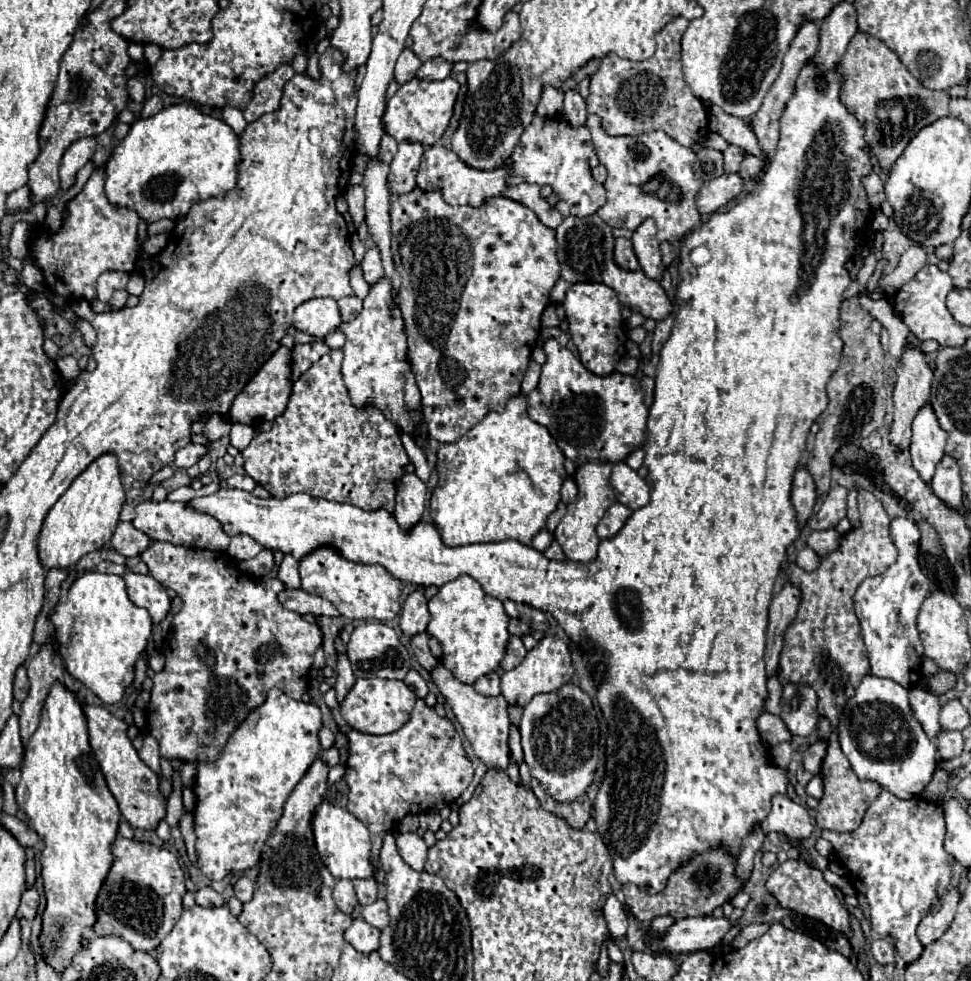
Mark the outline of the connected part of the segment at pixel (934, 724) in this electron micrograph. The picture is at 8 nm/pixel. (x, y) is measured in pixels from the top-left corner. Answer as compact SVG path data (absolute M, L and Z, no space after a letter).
M912 688L910 690L910 708L914 710L914 718L922 724L922 730L926 730L928 738L934 738L940 732L938 724L938 712L940 712L940 700L936 694Z

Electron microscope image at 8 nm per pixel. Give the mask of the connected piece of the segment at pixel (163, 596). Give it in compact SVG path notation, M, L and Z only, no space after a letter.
M126 572L124 582L126 582L128 598L136 606L146 608L150 612L154 624L160 624L170 610L170 598L168 598L166 588L148 574Z

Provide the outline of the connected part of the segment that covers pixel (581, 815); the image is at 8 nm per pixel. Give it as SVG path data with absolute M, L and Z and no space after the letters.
M532 778L532 792L536 794L536 798L540 800L540 804L542 804L544 810L548 810L548 812L564 818L564 820L566 820L572 828L576 828L576 830L584 828L586 822L588 822L590 816L592 816L592 804L590 804L590 800L588 800L586 794L580 796L580 798L578 798L576 802L572 802L572 804L556 804L550 796L544 794L544 790L540 788L540 784L538 784L534 778Z

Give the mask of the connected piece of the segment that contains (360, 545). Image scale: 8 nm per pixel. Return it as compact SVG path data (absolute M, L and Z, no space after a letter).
M810 60L802 70L800 70L800 74L798 74L798 78L796 78L796 86L794 86L794 94L792 94L792 98L788 100L788 104L786 104L786 108L784 108L784 114L782 114L782 118L780 118L780 142L778 142L778 148L776 148L776 154L774 154L774 162L772 164L768 164L768 168L766 168L766 172L764 172L764 176L762 176L762 180L758 182L758 186L744 198L744 200L740 200L734 208L730 208L728 212L716 212L716 214L712 214L710 216L710 220L708 222L704 222L698 230L694 230L686 240L684 240L684 248L680 250L680 264L678 264L678 272L680 272L680 284L678 284L678 290L676 290L676 320L674 320L674 328L672 328L672 334L670 334L670 338L668 338L668 342L662 346L662 350L660 350L660 362L658 362L658 366L656 366L656 390L654 390L654 404L650 406L650 414L648 414L648 432L646 432L646 444L642 446L644 448L644 454L646 454L646 458L644 458L644 464L646 464L646 468L648 468L648 480L650 480L650 486L652 486L652 492L650 492L650 504L648 506L644 506L644 508L638 508L638 510L634 510L632 512L632 516L628 518L628 522L624 524L624 528L614 536L614 538L610 538L610 540L602 540L600 542L600 546L598 546L598 558L596 560L592 560L592 562L588 562L588 564L582 564L582 562L556 562L556 560L548 560L548 558L544 558L544 554L540 554L540 552L536 552L532 546L522 546L520 542L516 542L516 540L506 540L506 542L494 542L494 544L470 544L470 546L458 546L458 548L448 548L448 546L444 546L442 544L442 540L440 540L440 534L438 534L438 530L432 526L432 524L426 524L426 522L420 522L420 524L416 524L414 528L410 528L408 532L402 532L400 528L398 528L398 524L396 524L396 520L386 512L386 510L376 510L376 512L364 512L364 510L360 510L360 508L356 508L356 506L352 506L352 504L338 504L338 502L330 502L330 500L322 500L322 498L310 498L308 494L292 494L292 496L288 496L288 498L284 498L284 500L278 500L278 498L268 498L268 500L262 500L262 498L256 498L256 496L252 496L250 492L244 492L244 490L236 490L236 488L222 488L222 490L218 490L216 494L212 494L212 496L202 496L202 498L194 498L194 500L190 500L188 502L188 506L192 508L192 510L198 510L198 512L206 512L206 514L210 514L212 518L216 518L220 524L222 524L222 528L224 528L224 532L228 534L228 536L234 536L234 534L248 534L248 536L252 536L260 546L264 546L264 548L278 548L278 550L282 550L284 554L292 554L296 560L300 560L302 556L306 556L308 552L312 552L314 548L318 548L318 546L334 546L344 558L348 558L348 560L352 560L352 562L362 562L362 564L380 564L380 566L384 566L394 578L398 578L398 580L402 580L402 582L412 582L412 584L418 584L418 586L444 586L446 582L450 582L450 580L456 580L458 576L462 576L462 574L468 574L468 576L472 576L480 586L482 586L482 590L486 590L486 594L490 594L490 596L494 596L494 598L498 598L498 600L514 600L514 602L522 602L522 604L530 604L530 606L534 606L534 608L538 608L538 610L542 610L542 612L550 612L554 618L556 618L556 622L564 628L564 632L580 646L580 650L592 650L594 652L594 656L590 656L588 660L590 662L596 662L596 660L602 660L604 664L606 664L606 682L604 684L598 684L598 704L600 704L600 708L602 708L602 712L604 712L604 718L606 718L606 722L608 722L608 744L606 744L606 776L604 776L604 780L602 780L602 786L600 786L600 790L598 790L598 796L596 796L596 824L598 824L598 834L602 836L602 840L606 842L606 846L608 846L608 850L610 850L610 856L612 856L612 862L614 862L614 876L624 884L624 882L632 882L632 884L636 884L638 888L642 888L642 890L646 890L648 894L656 894L656 892L662 892L664 890L664 886L666 886L666 882L668 882L668 876L684 862L684 860L688 860L692 854L700 854L700 852L704 852L704 850L708 850L708 848L712 848L712 846L718 846L718 844L726 844L728 846L728 850L730 850L730 854L734 854L734 856L738 856L738 852L740 852L740 842L742 842L742 838L752 830L752 826L756 824L756 822L760 822L760 820L764 820L766 816L768 816L768 812L770 812L770 798L774 796L774 794L786 794L786 786L788 786L788 778L786 778L786 774L784 774L784 770L782 768L774 768L772 766L772 762L768 762L768 750L764 748L764 744L760 742L760 736L758 736L758 730L756 730L756 718L762 714L762 708L764 708L764 698L768 696L768 692L766 692L766 670L764 670L764 662L762 662L762 658L764 658L764 644L766 644L766 626L768 626L768 606L770 606L770 600L772 600L772 586L774 586L774 580L776 580L776 576L778 576L778 572L780 572L780 564L786 560L786 546L790 546L794 540L798 540L798 536L800 536L800 524L798 524L798 518L796 518L796 510L794 510L794 506L792 506L792 502L790 502L790 488L792 488L792 478L794 478L794 472L796 472L796 468L798 468L798 462L800 462L800 456L802 456L802 452L804 452L804 448L806 448L806 436L808 436L808 432L810 432L810 426L814 424L814 420L826 410L826 406L828 406L828 396L826 396L826 384L828 384L828 380L830 380L830 376L836 372L836 368L838 368L838 364L840 364L840 356L842 356L842 348L844 348L844 344L842 344L842 340L840 340L840 336L838 336L838 328L840 328L840 304L842 304L842 294L844 294L844 290L850 286L850 276L848 276L848 270L846 270L846 262L856 254L856 248L862 244L862 240L864 240L864 232L868 232L868 226L870 226L870 218L872 218L872 208L870 208L870 204L868 204L868 194L866 194L866 190L864 190L864 184L862 184L862 178L864 176L868 176L868 174L872 174L874 172L874 164L872 164L872 154L870 154L870 146L866 146L866 130L862 130L862 122L858 122L858 118L854 118L854 114L850 114L850 110L846 110L846 106L842 104L842 100L840 100L840 92L842 92L842 74L834 68L834 70L830 70L830 72L826 72L824 74L824 88L818 88L818 80L820 80L820 74L816 72L816 66L814 66L814 62Z

